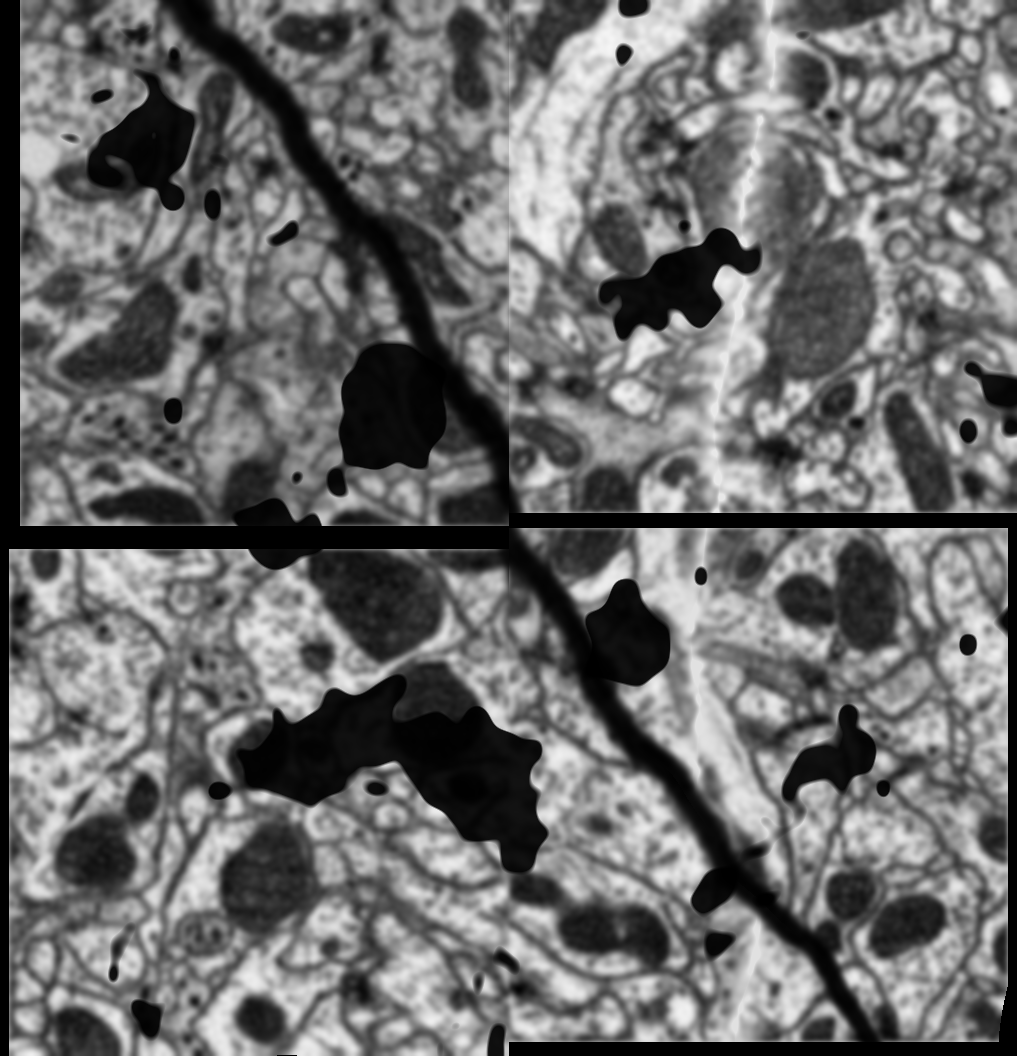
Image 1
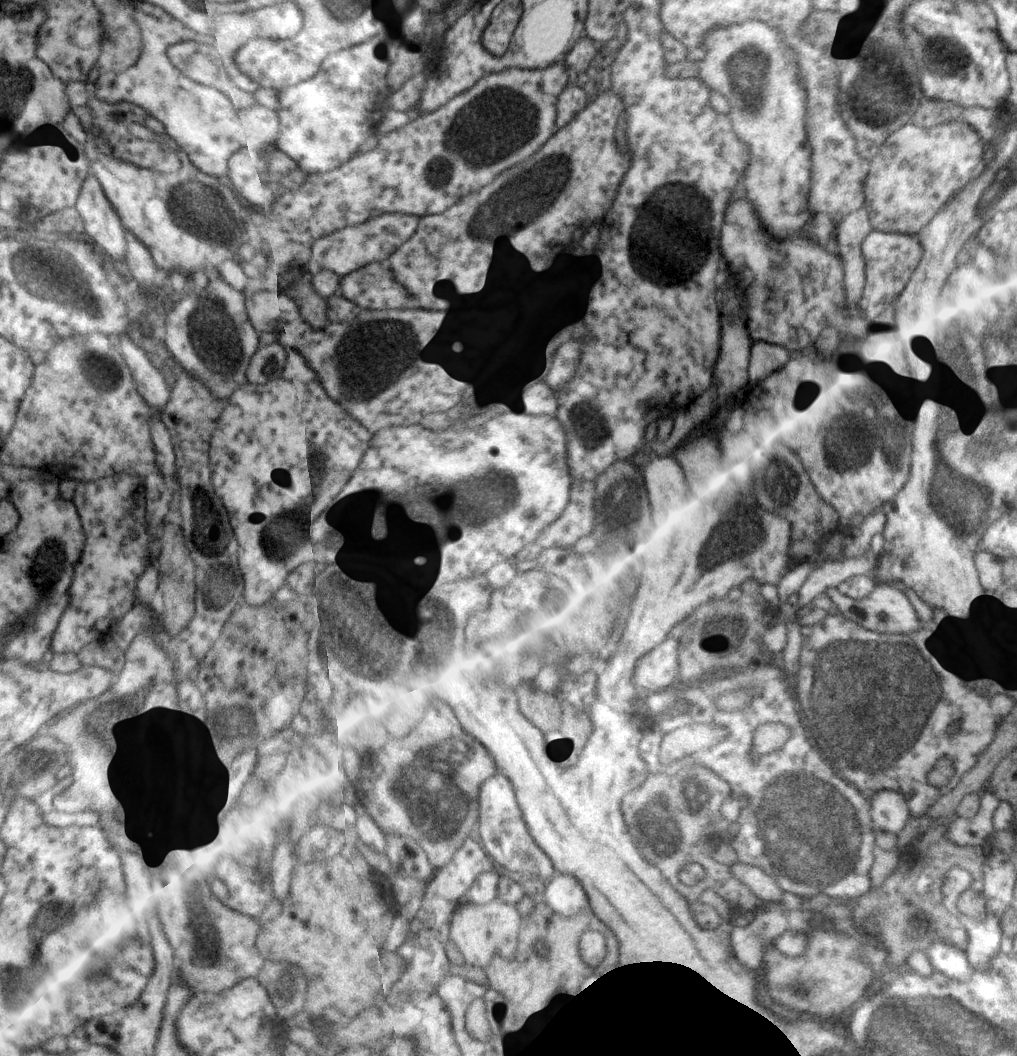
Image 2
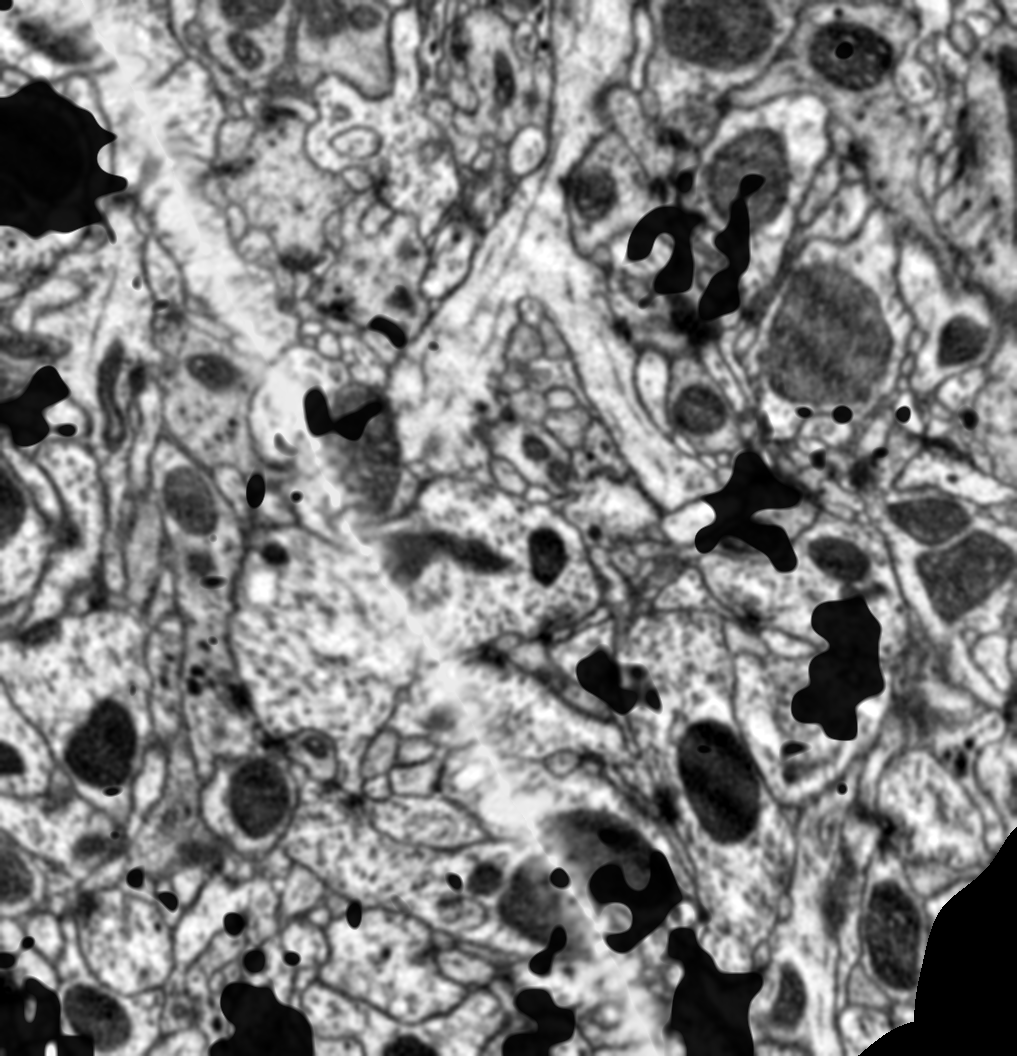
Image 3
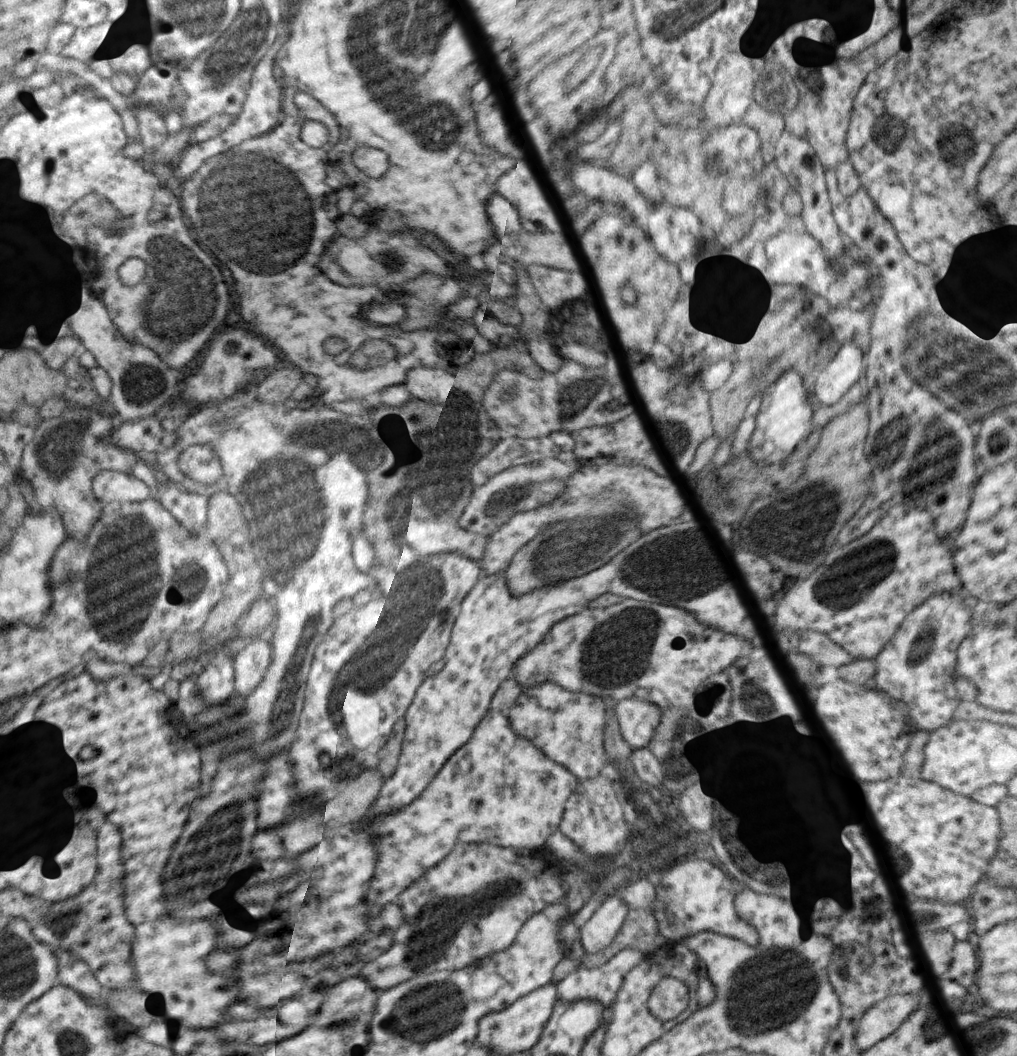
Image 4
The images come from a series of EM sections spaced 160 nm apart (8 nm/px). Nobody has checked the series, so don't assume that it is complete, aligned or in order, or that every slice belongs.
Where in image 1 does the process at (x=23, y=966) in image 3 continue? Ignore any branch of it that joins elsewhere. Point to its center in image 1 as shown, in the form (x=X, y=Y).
(x=25, y=988)

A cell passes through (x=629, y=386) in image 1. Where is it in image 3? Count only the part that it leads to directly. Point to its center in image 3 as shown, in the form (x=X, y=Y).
(x=652, y=375)

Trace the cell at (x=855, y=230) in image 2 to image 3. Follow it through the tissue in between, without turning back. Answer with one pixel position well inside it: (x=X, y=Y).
(x=798, y=998)

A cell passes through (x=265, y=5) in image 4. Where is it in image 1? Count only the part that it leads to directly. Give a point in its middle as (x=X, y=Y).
(x=796, y=78)

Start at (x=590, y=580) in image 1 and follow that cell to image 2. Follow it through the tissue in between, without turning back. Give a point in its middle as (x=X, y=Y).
(x=667, y=491)

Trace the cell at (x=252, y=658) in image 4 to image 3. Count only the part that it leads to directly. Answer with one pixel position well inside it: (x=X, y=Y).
(x=781, y=645)

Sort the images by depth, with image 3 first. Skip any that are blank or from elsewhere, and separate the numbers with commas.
3, 2, 1, 4

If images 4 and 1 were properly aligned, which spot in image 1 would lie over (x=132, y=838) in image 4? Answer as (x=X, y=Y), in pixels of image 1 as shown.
(x=809, y=830)

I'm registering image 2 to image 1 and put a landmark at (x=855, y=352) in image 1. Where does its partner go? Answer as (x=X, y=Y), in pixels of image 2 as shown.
(x=895, y=665)

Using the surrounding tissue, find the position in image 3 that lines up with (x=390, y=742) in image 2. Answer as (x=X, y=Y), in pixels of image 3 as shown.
(x=351, y=314)

